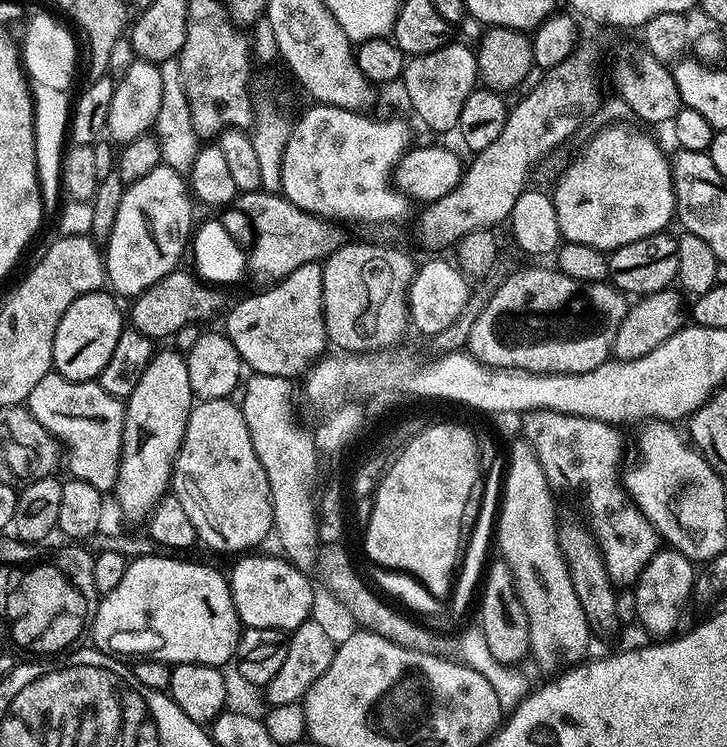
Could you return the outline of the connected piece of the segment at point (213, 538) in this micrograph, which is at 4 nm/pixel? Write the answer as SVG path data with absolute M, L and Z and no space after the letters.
M231 399L193 403L186 434L172 463L171 495L182 502L194 522L199 543L216 552L244 554L256 550L273 531L272 495L266 470L254 454L244 409Z

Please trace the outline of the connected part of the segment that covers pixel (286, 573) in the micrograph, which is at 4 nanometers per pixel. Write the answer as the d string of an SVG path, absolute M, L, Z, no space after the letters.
M260 554L241 555L232 568L232 576L230 572L232 597L241 625L244 628L273 628L291 634L312 615L313 581L308 581L305 573L287 558L256 555Z

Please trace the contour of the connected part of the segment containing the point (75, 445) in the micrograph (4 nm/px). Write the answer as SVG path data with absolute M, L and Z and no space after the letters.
M53 370L30 390L26 401L28 413L38 422L47 432L56 437L61 445L66 449L66 468L68 468L75 479L82 482L90 482L100 493L108 494L116 487L116 475L120 469L120 447L122 446L122 434L124 433L124 404L117 397L106 394L106 390L99 382L91 380L67 380L59 372Z

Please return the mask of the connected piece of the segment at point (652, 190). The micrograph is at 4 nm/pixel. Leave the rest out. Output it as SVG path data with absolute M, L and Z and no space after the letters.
M604 128L588 145L584 148L584 153L569 166L564 177L556 184L556 192L551 193L551 198L556 203L558 210L558 230L561 237L567 243L582 242L582 246L594 246L600 249L601 252L608 254L614 248L621 248L630 242L638 242L638 238L646 238L655 232L663 232L669 226L668 223L674 220L676 216L676 195L674 194L674 186L672 185L672 169L670 167L669 157L664 157L664 152L651 140L648 136L643 136L640 132L630 132L624 128Z

